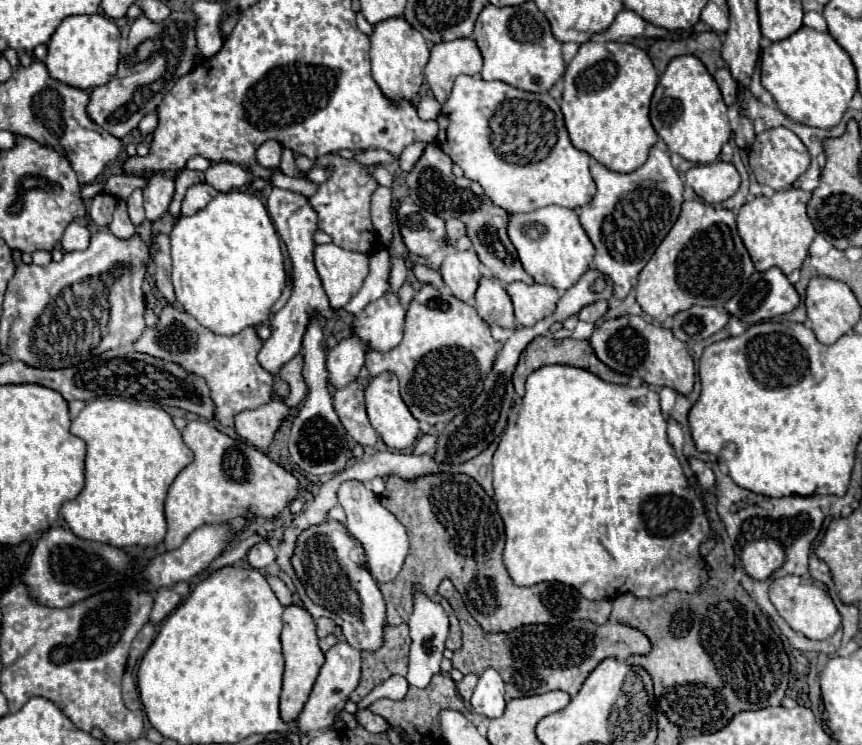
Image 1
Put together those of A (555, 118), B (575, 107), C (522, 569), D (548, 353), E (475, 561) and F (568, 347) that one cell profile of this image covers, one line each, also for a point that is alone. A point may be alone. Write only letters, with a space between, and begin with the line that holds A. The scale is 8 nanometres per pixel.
A
B
C
D F
E

